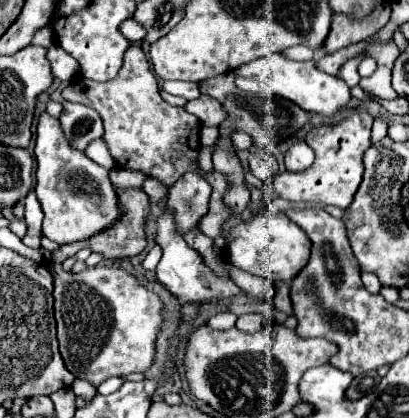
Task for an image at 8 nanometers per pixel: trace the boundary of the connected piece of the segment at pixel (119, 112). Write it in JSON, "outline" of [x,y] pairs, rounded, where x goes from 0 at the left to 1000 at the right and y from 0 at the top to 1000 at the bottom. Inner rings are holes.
{"outline":[[[318,108],[318,117],[303,132],[303,156],[284,189],[269,194],[225,194],[191,184],[166,208],[152,213],[152,232],[161,242],[186,242],[200,251],[215,251],[240,266],[240,275],[254,289],[254,342],[264,347],[264,361],[289,395],[289,404],[313,409],[342,409],[357,423],[386,428],[401,447],[421,447],[440,419],[460,409],[479,409],[494,423],[513,423],[513,438],[523,447],[518,476],[513,476],[513,505],[489,524],[489,553],[509,567],[543,562],[543,533],[567,519],[567,500],[548,486],[548,467],[562,452],[562,433],[548,414],[518,404],[494,409],[484,395],[484,366],[489,366],[489,289],[450,266],[445,256],[421,256],[391,232],[386,189],[377,184],[367,151],[342,117],[342,108]]]}

